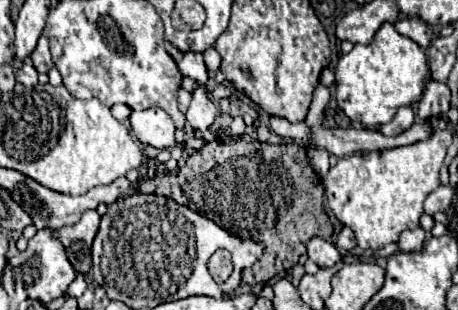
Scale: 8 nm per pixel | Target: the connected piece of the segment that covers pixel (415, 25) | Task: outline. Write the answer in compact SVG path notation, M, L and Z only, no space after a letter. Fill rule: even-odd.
M400 17L400 21L394 27L400 35L410 37L422 49L426 49L432 41L432 29L424 21L420 21L420 17Z

